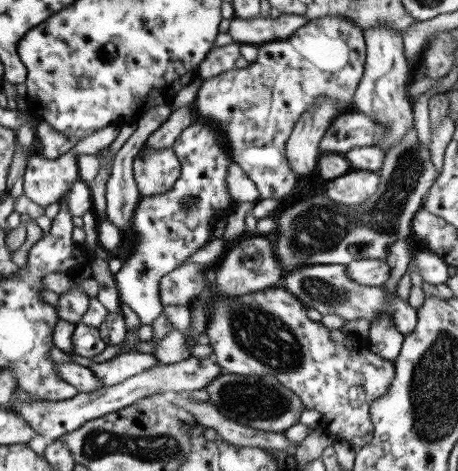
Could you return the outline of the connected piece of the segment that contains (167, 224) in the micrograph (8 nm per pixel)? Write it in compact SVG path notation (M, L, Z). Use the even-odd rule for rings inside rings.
M198 116L177 137L171 150L181 164L181 175L173 188L165 194L142 196L132 218L132 232L127 236L133 242L133 251L114 274L120 302L127 304L141 324L153 324L161 315L160 280L197 252L209 240L209 220L229 216L237 204L227 188L231 158L222 132ZM190 200L190 209L184 202Z

